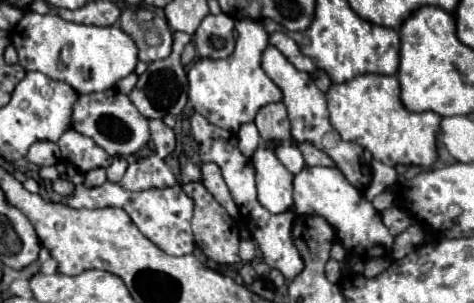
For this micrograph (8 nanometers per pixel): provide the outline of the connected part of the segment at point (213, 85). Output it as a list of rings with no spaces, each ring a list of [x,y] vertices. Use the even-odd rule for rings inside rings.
[[[241,19],[235,23],[237,45],[227,59],[199,59],[189,69],[189,101],[193,109],[201,113],[209,123],[225,127],[227,131],[237,133],[241,125],[251,123],[257,111],[269,103],[281,101],[281,89],[267,77],[261,69],[261,55],[269,45],[269,35],[259,21]]]

